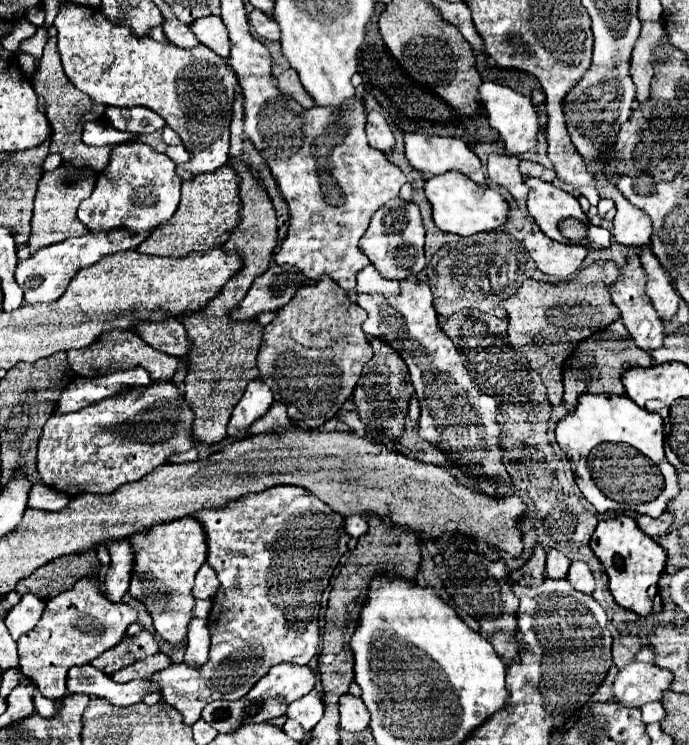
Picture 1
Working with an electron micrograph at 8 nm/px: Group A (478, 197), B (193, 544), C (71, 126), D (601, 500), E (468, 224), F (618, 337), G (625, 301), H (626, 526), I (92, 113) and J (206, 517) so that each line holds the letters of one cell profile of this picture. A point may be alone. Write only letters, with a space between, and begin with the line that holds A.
A E
B
C I
D
F
G
H
J

